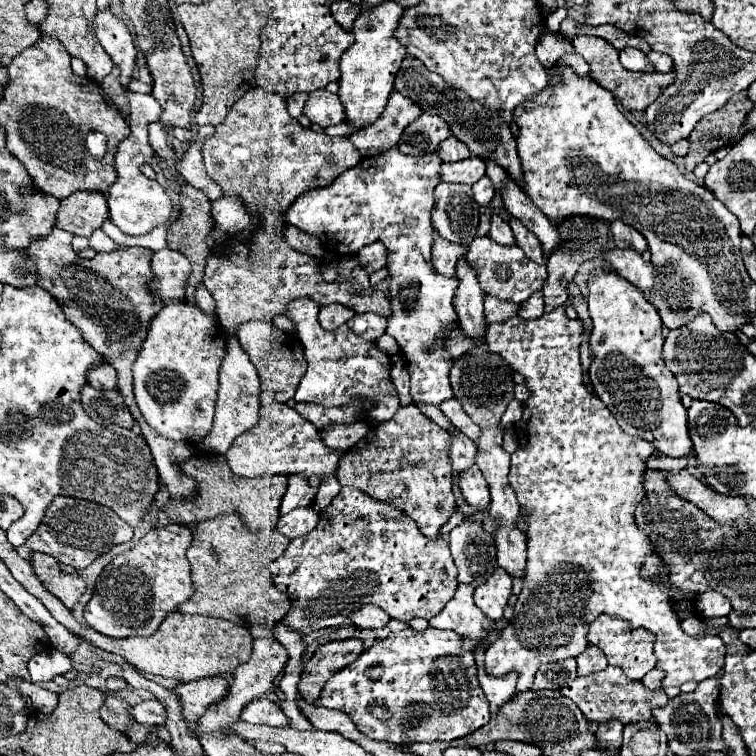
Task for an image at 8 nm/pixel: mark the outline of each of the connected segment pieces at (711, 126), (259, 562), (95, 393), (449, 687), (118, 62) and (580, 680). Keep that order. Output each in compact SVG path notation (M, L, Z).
M746 91L736 93L736 97L730 97L728 103L716 113L702 117L688 137L690 149L686 155L686 171L690 173L716 149L732 145L734 139L742 133L746 117Z
M226 515L196 525L194 541L186 553L192 567L194 595L184 605L180 605L178 611L222 617L246 627L254 623L274 627L290 611L292 601L288 599L288 595L280 593L276 585L272 585L268 561L280 557L286 545L288 537L284 537L276 529L254 533L244 527L238 515Z
M84 385L80 393L82 393L80 397L82 407L94 421L116 423L120 427L130 427L130 429L136 425L132 413L124 405L124 399L120 397L118 391L100 391L90 385Z
M428 627L426 631L404 629L390 633L366 649L354 663L346 665L330 677L320 695L320 705L328 709L344 711L360 733L380 741L396 741L398 745L410 745L420 741L454 741L464 737L490 721L488 701L478 685L474 653L460 647L460 637L454 631L440 631Z
M98 11L96 15L96 37L114 65L120 69L120 85L126 89L136 69L136 47L128 27L112 15L112 11Z
M612 665L588 677L576 677L570 685L566 685L560 691L564 697L570 697L580 707L580 711L588 721L594 723L604 723L612 719L618 719L624 725L638 721L654 721L652 709L664 707L668 703L668 695L664 693L664 689L648 689L642 681L628 679L620 667L612 667Z

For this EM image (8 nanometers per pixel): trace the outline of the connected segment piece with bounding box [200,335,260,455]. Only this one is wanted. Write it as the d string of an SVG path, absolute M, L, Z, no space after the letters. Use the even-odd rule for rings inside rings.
M230 335L226 343L226 357L219 370L214 427L212 427L212 433L200 443L200 449L224 455L240 433L244 433L246 429L258 423L258 409L260 409L260 379L258 379L256 367L252 365L246 351L240 347L238 339Z

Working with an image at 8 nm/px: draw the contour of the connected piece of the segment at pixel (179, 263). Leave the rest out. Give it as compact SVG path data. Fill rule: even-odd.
M170 247L152 253L152 273L150 291L152 297L162 305L170 305L172 301L184 301L186 297L186 281L192 271L192 263L186 255L172 251Z

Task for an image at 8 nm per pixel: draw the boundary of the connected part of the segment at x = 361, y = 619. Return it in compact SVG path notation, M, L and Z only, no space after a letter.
M366 605L354 611L350 619L360 629L380 629L380 627L386 627L386 623L390 621L390 617L380 607L374 607L374 605Z

